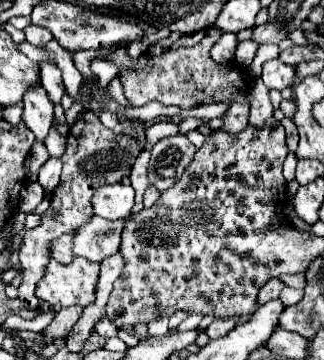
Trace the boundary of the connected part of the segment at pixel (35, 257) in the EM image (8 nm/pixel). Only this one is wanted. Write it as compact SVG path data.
M95 111L83 113L77 123L69 129L67 137L67 149L65 155L61 157L63 161L63 173L57 189L51 195L51 207L41 215L41 225L35 229L25 231L23 243L19 247L19 263L23 267L23 281L19 285L19 299L25 303L29 309L39 307L39 299L35 297L37 281L41 281L41 275L45 275L45 265L49 263L49 245L65 235L73 233L73 229L79 229L93 217L93 207L91 207L91 195L95 189L103 185L113 185L119 183L123 177L129 175L137 155L141 153L141 145L129 137L129 135L115 135L111 129L103 127Z

